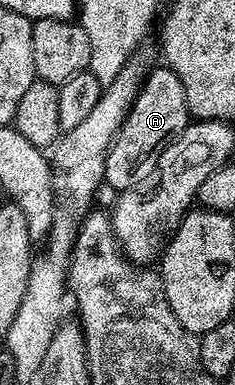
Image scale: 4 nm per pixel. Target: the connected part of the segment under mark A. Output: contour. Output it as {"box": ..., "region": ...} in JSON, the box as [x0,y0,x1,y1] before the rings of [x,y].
{"box":[103,69,191,192],"region":[[[150,69],[146,73],[129,114],[121,121],[121,126],[109,145],[109,151],[105,153],[103,182],[106,187],[109,185],[113,192],[126,190],[152,178],[159,156],[163,156],[165,149],[185,131],[191,121],[179,76],[175,76],[171,69],[160,69]]]}

